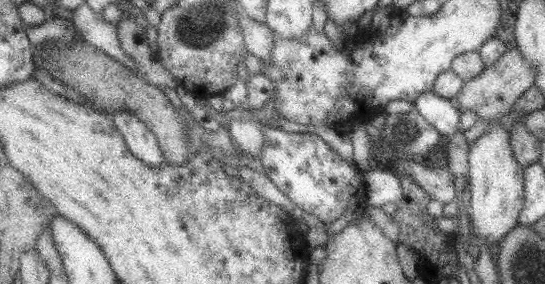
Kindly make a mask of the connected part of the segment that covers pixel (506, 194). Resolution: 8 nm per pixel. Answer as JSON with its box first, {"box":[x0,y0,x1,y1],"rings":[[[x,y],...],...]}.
{"box":[466,125,525,245],"rings":[[[495,125],[481,134],[469,146],[469,173],[466,204],[468,213],[473,219],[473,231],[477,239],[485,245],[495,245],[519,224],[519,213],[525,201],[525,181],[523,170],[513,157],[511,149],[511,133],[505,125]]]}

